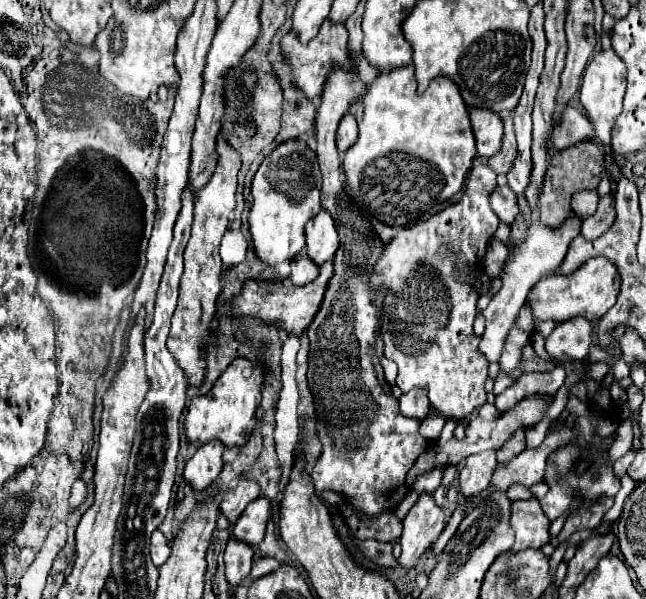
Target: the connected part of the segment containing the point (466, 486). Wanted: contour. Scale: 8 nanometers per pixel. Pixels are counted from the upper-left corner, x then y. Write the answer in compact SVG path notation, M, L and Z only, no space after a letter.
M483 451L477 455L467 457L459 471L459 481L461 481L461 493L465 497L475 495L483 491L489 485L489 479L493 475L493 469L497 467L495 451Z

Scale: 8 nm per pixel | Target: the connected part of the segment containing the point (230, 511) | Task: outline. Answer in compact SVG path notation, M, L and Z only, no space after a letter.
M241 479L237 483L237 487L229 489L225 495L223 495L223 501L221 501L221 513L229 519L229 523L233 525L239 515L243 513L243 509L255 501L257 497L261 495L261 489L255 481L249 481L249 479Z

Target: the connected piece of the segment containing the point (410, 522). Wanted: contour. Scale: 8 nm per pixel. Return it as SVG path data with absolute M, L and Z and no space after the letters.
M423 493L403 519L403 535L399 539L403 551L397 559L399 567L405 571L413 569L421 555L437 541L443 529L445 529L443 511L435 505L433 495Z

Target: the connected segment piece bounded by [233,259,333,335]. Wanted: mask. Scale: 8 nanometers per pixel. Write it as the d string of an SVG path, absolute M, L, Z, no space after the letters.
M333 259L325 261L321 265L321 273L315 281L303 285L303 287L285 287L279 281L245 281L243 289L239 293L239 297L235 299L235 313L239 315L253 315L253 317L261 317L263 321L287 331L287 333L295 333L301 335L313 321L315 313L319 311L319 305L323 301L323 295L327 291L329 279L333 277Z

